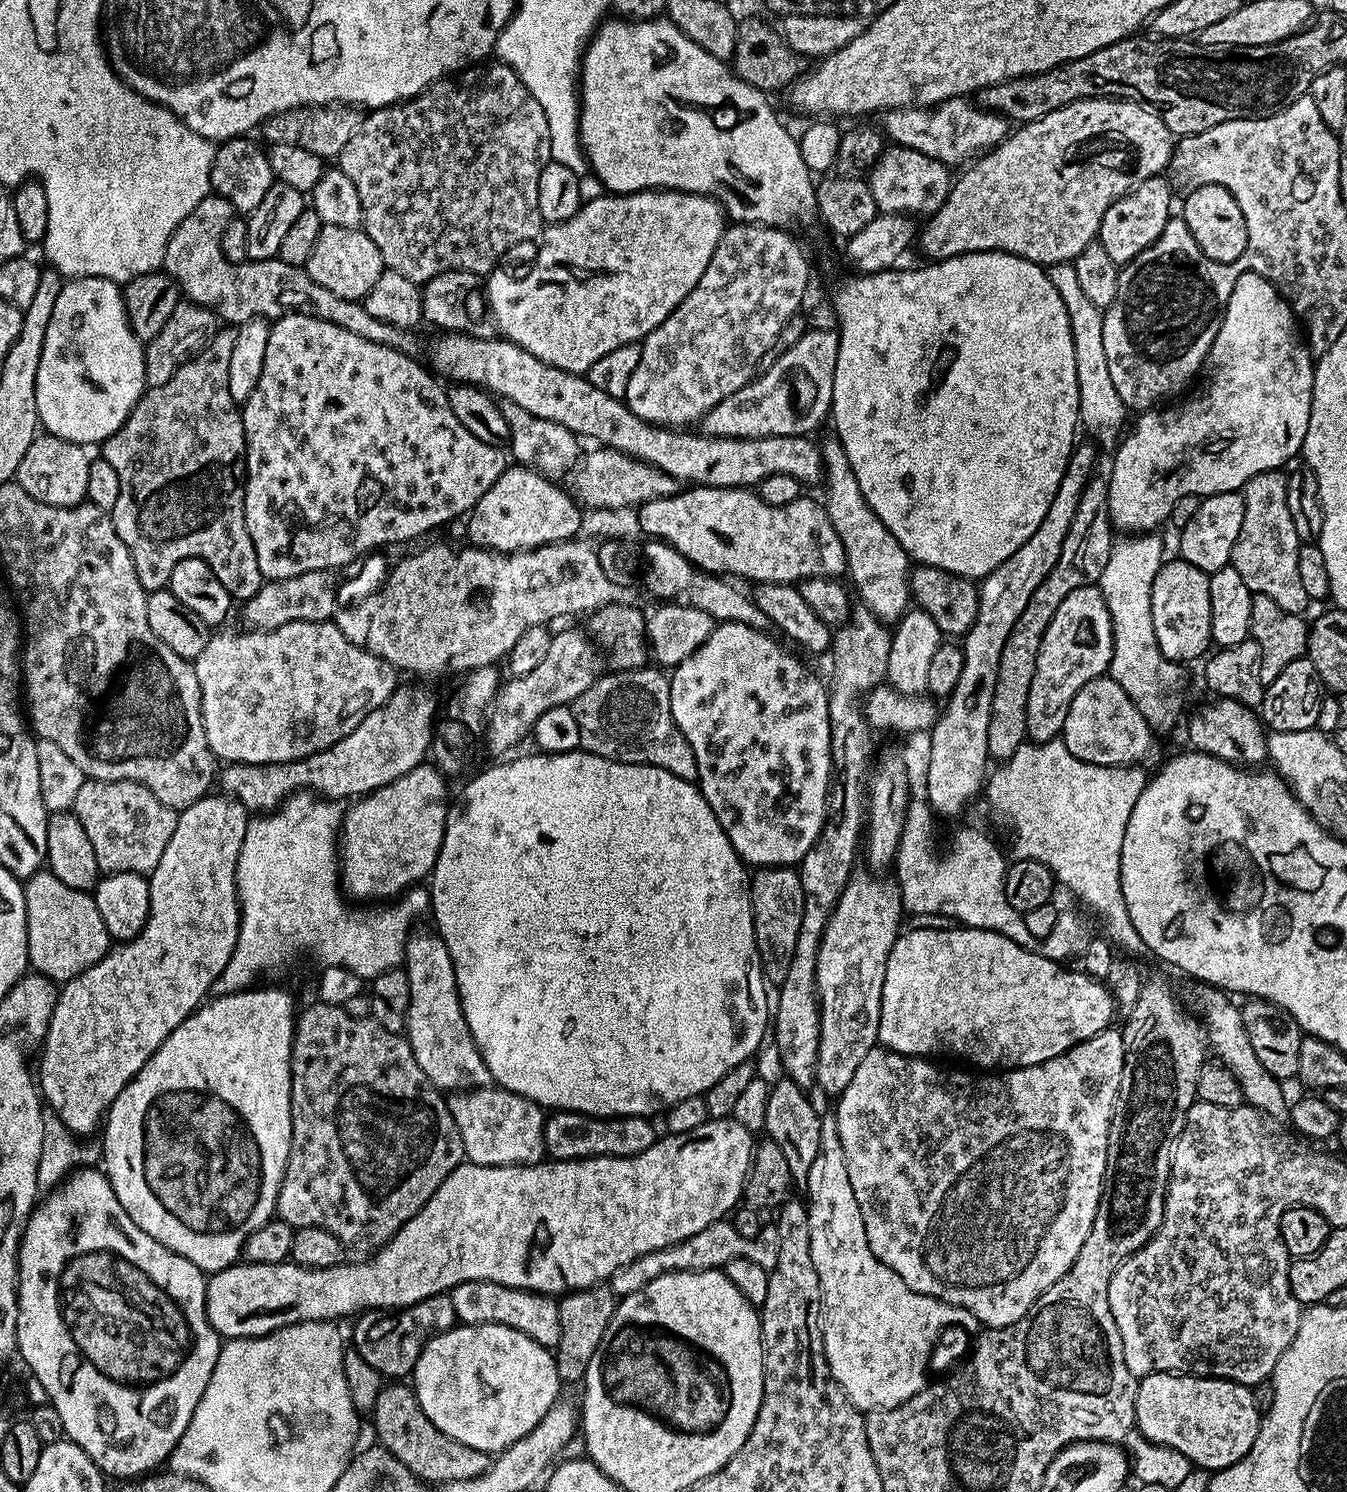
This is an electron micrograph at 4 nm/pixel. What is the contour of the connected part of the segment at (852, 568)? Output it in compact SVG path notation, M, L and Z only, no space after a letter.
M829 438L820 444L820 453L824 463L822 503L828 511L834 530L838 530L838 538L842 538L842 546L846 554L846 576L852 579L851 587L856 587L855 595L869 612L879 620L892 626L910 608L910 557L908 551L900 545L898 538L886 530L882 518L874 514L870 502L862 494L862 486L858 486L858 478L854 478L854 470L850 466L850 458L846 458L846 450L842 442Z

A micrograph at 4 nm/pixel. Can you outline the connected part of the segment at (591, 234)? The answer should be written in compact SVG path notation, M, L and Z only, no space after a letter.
M649 190L647 192L603 195L594 197L589 204L588 201L581 203L574 218L561 224L547 225L543 229L538 240L538 244L541 244L540 253L537 254L532 269L521 280L516 276L511 276L508 272L500 272L501 270L493 271L486 280L488 283L488 308L492 311L490 316L499 335L505 340L522 346L522 350L534 354L534 358L542 358L542 362L546 362L550 366L558 366L558 370L587 373L588 368L594 366L594 362L598 362L598 358L602 358L602 354L610 354L610 350L618 350L618 346L643 341L644 337L652 333L680 305L682 298L686 298L686 294L690 294L690 290L694 290L698 278L702 278L706 266L710 266L710 258L714 258L714 250L726 227L724 209L711 196L675 190Z

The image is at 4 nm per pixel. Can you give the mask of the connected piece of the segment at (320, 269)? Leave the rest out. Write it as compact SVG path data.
M329 224L318 234L318 242L314 242L314 250L306 265L307 276L314 278L318 286L326 286L326 290L330 290L330 294L338 294L338 298L359 301L363 301L385 270L378 246L374 246L363 230Z

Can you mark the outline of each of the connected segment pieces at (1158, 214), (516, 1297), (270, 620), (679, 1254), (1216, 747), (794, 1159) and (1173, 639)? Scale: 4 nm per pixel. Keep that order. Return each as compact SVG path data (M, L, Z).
M1163 175L1146 178L1146 182L1134 186L1134 190L1118 198L1110 206L1110 210L1106 210L1098 242L1106 246L1106 254L1114 258L1117 266L1129 264L1158 238L1158 234L1162 234L1162 230L1166 230L1166 222L1173 215L1171 190L1173 191L1169 181Z
M462 1282L451 1289L454 1314L460 1324L501 1324L510 1326L526 1338L538 1342L542 1347L554 1350L558 1338L562 1338L562 1325L558 1323L558 1303L551 1295L528 1292L525 1288L511 1288L494 1282Z
M310 570L306 574L298 574L294 578L270 580L262 585L254 598L243 601L244 620L249 629L263 630L286 626L290 622L318 622L331 621L337 611L336 587L340 584L339 571Z
M775 1226L761 1227L760 1232L751 1240L743 1238L736 1240L732 1232L724 1232L724 1228L712 1228L712 1232L704 1231L704 1236L694 1234L696 1240L692 1237L686 1238L688 1244L681 1242L669 1248L663 1248L657 1252L646 1254L637 1260L631 1260L626 1266L622 1266L613 1274L610 1287L612 1292L618 1298L623 1298L642 1290L654 1278L662 1278L662 1274L671 1272L703 1272L705 1268L716 1268L723 1266L734 1258L750 1258L750 1262L758 1262L758 1266L771 1270L778 1266L778 1230Z
M1219 697L1204 712L1196 713L1188 724L1189 744L1195 751L1208 753L1238 766L1260 766L1267 761L1267 731L1255 709L1234 699Z
M780 1078L777 1084L773 1083L769 1087L766 1102L764 1132L767 1139L778 1142L778 1147L782 1149L782 1154L786 1158L786 1166L790 1166L792 1183L796 1186L807 1185L810 1166L814 1166L814 1158L818 1158L821 1149L821 1113L816 1112L815 1106L808 1101L808 1095L809 1093L799 1088L793 1080Z
M1173 558L1163 564L1154 578L1154 586L1150 594L1154 638L1158 638L1158 646L1168 660L1185 662L1184 660L1198 659L1199 661L1209 651L1212 635L1210 634L1208 577L1209 573L1198 570L1198 566L1190 566L1190 562Z

